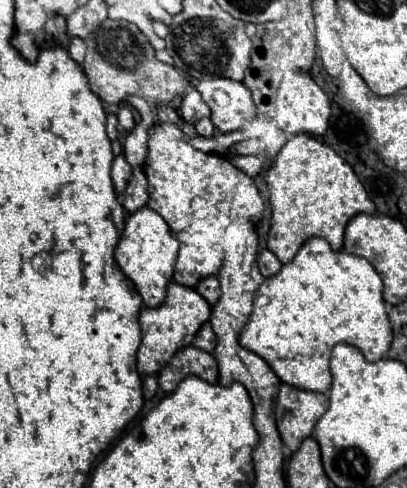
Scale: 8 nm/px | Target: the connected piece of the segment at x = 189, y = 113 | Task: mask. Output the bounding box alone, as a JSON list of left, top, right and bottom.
[179,87,209,123]

